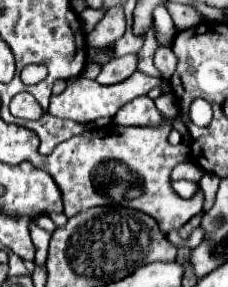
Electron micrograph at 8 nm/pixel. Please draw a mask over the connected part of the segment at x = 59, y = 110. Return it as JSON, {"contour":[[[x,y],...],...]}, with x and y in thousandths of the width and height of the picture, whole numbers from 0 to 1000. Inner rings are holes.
{"contour":[[[588,254],[561,289],[588,310],[526,310],[526,289],[465,303],[465,296],[439,296],[439,289],[377,275],[360,261],[325,268],[316,282],[298,282],[289,317],[272,331],[228,338],[211,394],[228,394],[237,408],[263,408],[263,415],[316,415],[333,429],[404,429],[430,408],[500,408],[535,366],[553,366],[561,352],[579,352],[614,331],[640,331],[658,317],[658,303],[684,303],[684,282],[632,254]]]}

